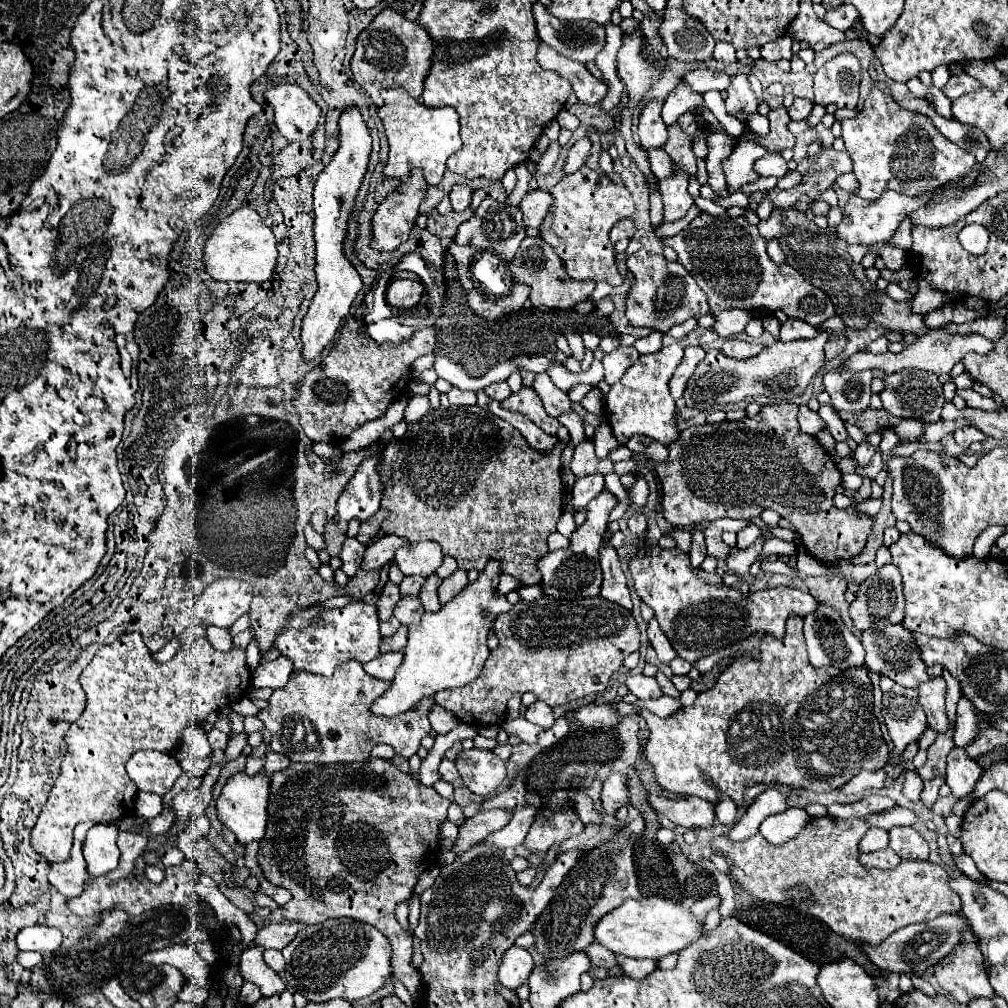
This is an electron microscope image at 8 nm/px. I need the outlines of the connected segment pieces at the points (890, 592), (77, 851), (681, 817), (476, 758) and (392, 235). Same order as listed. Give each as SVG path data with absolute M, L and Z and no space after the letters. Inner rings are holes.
M886 564L882 566L874 576L866 578L858 592L854 602L850 604L850 616L856 628L856 636L860 636L860 632L868 630L868 628L876 628L882 630L890 624L902 624L902 616L904 616L904 592L902 592L902 576L898 572L898 568L894 568L894 564Z
M82 822L76 826L74 832L74 846L72 846L72 856L62 862L62 864L54 864L50 870L50 884L64 896L74 898L80 896L84 890L84 884L88 880L86 874L86 862L82 856L82 840L86 838L86 832L92 828L94 824L90 822Z
M650 794L648 804L682 828L708 828L712 824L712 810L710 808L700 810L700 798L696 796L668 798Z
M470 748L456 756L458 772L464 784L480 796L492 796L506 778L506 764L492 750Z
M420 176L420 182L414 188L398 188L376 208L372 216L372 242L374 250L394 250L410 234L412 224L418 216L418 206L424 198L426 182Z

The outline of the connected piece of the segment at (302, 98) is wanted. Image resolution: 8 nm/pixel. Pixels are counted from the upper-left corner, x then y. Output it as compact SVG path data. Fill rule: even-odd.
M280 84L264 92L264 100L274 108L280 134L288 140L306 140L318 126L320 108L296 84Z

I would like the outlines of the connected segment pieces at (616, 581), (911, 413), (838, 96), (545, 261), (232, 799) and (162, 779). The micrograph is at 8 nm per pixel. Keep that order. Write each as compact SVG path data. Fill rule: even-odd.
M606 532L602 538L602 546L600 546L600 566L604 572L604 582L602 582L600 594L602 594L602 598L608 598L610 602L616 602L616 604L624 606L626 610L630 610L632 600L630 600L626 574L622 572L620 556L618 556L616 548L608 546L610 538L612 538L612 532Z
M902 370L902 372L894 372L894 374L886 376L880 398L882 398L884 408L892 416L914 418L914 420L922 420L922 422L942 420L940 412L942 412L942 406L946 404L944 394L942 394L942 382L938 380L938 376L934 376L932 372L924 372L924 370L916 370L916 372Z
M852 54L836 56L834 60L828 60L814 76L816 104L820 104L820 106L836 104L838 108L856 108L856 104L858 104L858 84L860 84L860 62Z
M540 236L536 238L524 238L514 260L508 264L514 282L530 286L530 302L534 306L546 306L546 308L572 308L574 304L586 300L592 296L594 282L576 282L572 280L564 266L562 260L556 256L556 252L546 244Z
M246 772L232 774L222 786L222 794L216 800L216 816L218 820L234 832L240 844L258 842L264 836L266 820L268 820L268 794L270 794L270 776L266 772L258 772L248 776Z
M154 750L134 752L126 762L126 772L138 790L154 792L158 796L164 796L182 774L180 764L170 754Z

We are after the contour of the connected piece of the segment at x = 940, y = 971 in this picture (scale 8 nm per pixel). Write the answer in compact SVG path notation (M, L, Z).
M964 932L964 942L954 956L946 956L934 966L934 974L944 992L952 994L960 1004L970 1004L974 998L992 998L994 988L988 982L984 956L970 932Z

